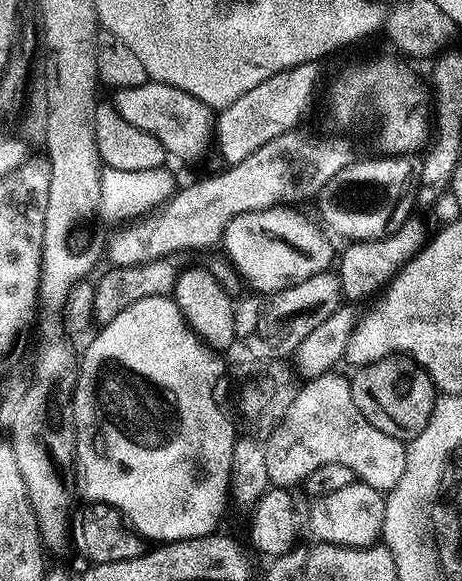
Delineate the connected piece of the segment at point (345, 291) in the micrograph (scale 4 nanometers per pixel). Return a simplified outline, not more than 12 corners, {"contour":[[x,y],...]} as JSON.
{"contour":[[410,216],[339,255],[340,292],[379,295],[429,241]]}

